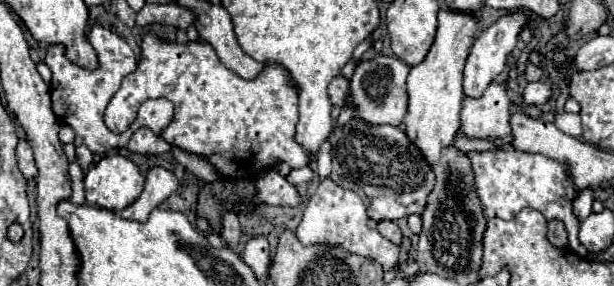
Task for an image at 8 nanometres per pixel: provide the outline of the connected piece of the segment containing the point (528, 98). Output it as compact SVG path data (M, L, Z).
M528 82L522 94L522 104L526 106L540 106L546 104L552 96L552 88L542 82Z

